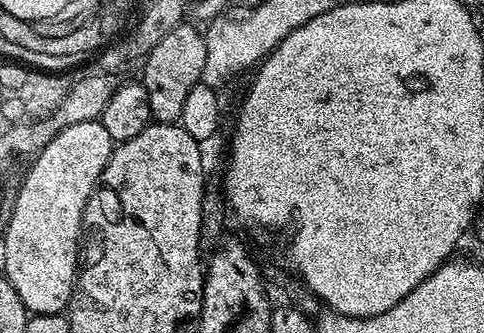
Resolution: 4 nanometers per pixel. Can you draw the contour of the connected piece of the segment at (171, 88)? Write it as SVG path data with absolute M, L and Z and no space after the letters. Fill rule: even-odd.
M176 26L161 37L140 67L140 82L148 93L151 120L159 123L178 123L184 113L184 100L188 93L202 82L206 36L201 30L186 26Z

